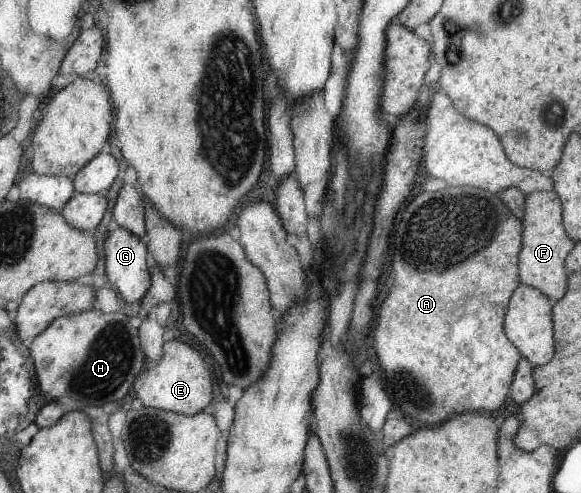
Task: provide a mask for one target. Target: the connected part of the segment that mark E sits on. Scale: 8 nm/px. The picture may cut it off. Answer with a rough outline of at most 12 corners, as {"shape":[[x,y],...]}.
{"shape":[[176,338],[145,370],[144,407],[192,416],[212,402],[200,353]]}

